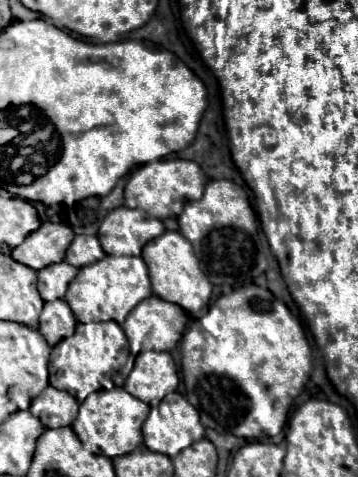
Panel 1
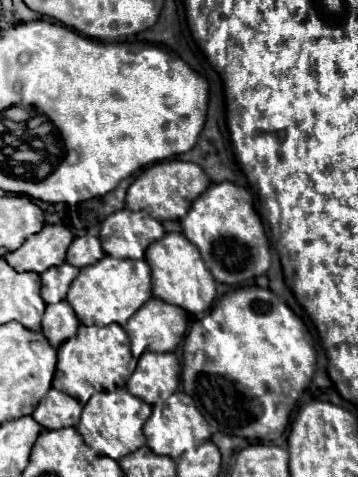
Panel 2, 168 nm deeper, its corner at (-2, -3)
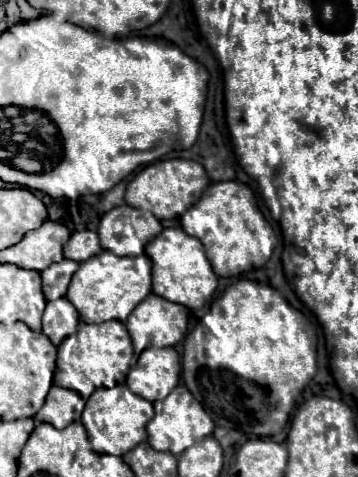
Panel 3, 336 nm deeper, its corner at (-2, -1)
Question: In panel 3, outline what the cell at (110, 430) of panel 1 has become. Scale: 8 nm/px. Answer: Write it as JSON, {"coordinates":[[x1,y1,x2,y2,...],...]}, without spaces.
{"coordinates":[[115,385,113,389,105,389,105,387,97,389,87,399,81,423,87,429,93,451,107,453,107,455,125,455,135,445,139,445,147,439,145,425,153,415,155,415,153,405,147,399,131,393,127,389,127,385]]}

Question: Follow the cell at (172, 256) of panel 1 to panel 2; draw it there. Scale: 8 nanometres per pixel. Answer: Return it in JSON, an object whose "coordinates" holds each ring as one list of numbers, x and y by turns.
{"coordinates":[[167,233,163,239,151,243,145,251,145,261,151,267,153,277,153,295,165,303,183,307,191,315,205,313,215,299,215,279,207,271,199,249,189,243,181,233]]}

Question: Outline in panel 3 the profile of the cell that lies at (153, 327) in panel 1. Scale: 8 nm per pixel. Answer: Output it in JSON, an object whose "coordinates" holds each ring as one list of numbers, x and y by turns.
{"coordinates":[[151,293,133,309,125,327,138,355,151,345,171,347,187,333,189,309]]}

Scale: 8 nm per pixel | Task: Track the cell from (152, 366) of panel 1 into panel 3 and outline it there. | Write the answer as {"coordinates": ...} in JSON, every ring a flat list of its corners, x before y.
{"coordinates":[[147,347,127,375,127,387,147,399,165,399,181,379,179,355,173,347]]}

